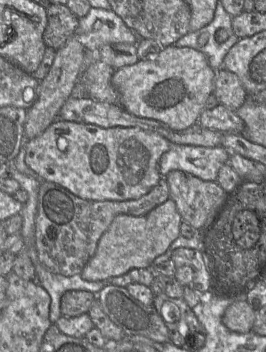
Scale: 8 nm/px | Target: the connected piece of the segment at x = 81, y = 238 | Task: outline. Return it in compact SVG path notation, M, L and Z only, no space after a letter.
M164 177L144 196L125 201L86 200L58 184L41 181L35 214L35 246L38 259L54 274L66 277L80 275L95 254L100 237L117 215L143 216L169 198L169 187Z

